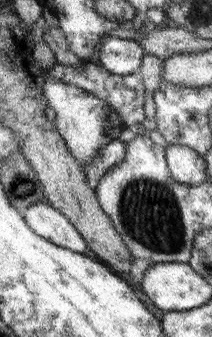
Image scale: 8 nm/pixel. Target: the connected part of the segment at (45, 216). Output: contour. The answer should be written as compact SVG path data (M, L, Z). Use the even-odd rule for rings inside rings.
M36 202L24 212L28 227L42 238L65 249L89 254L88 245L80 231L72 225L68 217L52 208L48 202Z

